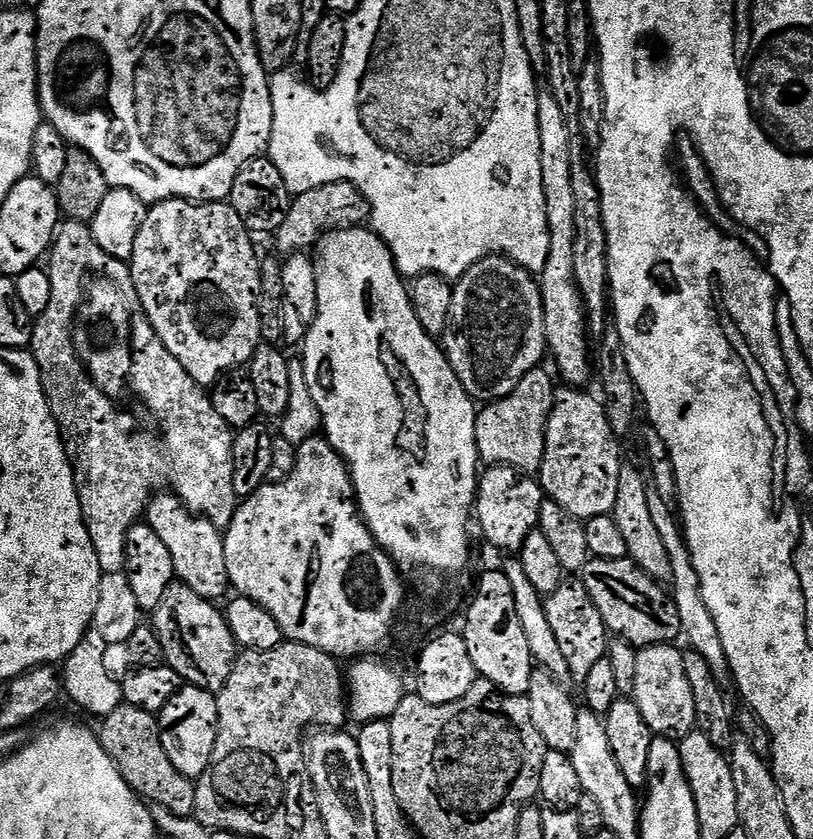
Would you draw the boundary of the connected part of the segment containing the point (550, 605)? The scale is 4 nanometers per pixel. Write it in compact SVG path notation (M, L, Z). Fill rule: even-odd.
M568 578L545 599L544 609L566 658L568 676L576 682L583 682L590 669L608 655L610 633L606 622L602 622L602 614L598 614L598 606L594 606L594 598L590 598L586 586L579 579Z

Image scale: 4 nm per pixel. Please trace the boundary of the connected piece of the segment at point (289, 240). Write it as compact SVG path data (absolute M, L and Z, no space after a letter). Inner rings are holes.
M330 182L314 190L299 193L286 214L286 222L274 234L274 240L284 254L315 249L320 237L335 228L359 228L369 223L372 211L357 184L350 182Z

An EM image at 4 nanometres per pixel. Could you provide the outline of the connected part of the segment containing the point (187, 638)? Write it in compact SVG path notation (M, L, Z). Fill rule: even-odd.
M173 582L170 590L166 590L162 602L158 602L156 611L151 613L150 623L155 628L158 638L162 638L163 663L169 664L180 675L181 681L185 685L219 694L222 686L226 686L226 678L230 678L230 670L238 655L236 639L223 611L213 601L202 598L202 594L194 594L194 590L190 590L190 586Z

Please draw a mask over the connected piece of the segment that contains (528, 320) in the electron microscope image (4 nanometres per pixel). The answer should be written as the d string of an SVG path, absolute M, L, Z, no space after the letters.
M497 254L478 261L466 274L455 281L452 293L454 302L450 306L450 322L442 337L442 347L450 366L458 374L466 394L476 402L491 402L506 398L514 386L526 374L541 367L540 359L548 352L544 303L537 277L515 260Z

